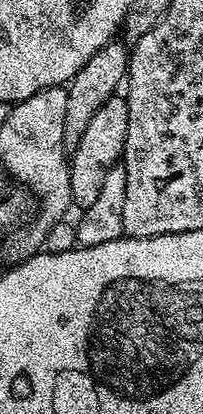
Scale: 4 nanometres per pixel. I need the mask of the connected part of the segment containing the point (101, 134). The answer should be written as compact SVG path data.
M114 96L99 108L99 112L95 112L95 116L91 116L83 136L79 136L79 144L68 155L74 207L86 210L91 208L94 200L99 200L99 191L107 172L122 161L126 150L127 104L124 97Z

